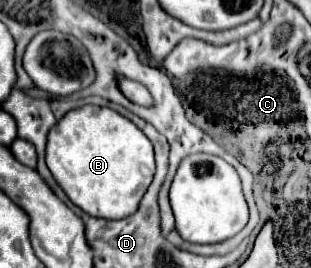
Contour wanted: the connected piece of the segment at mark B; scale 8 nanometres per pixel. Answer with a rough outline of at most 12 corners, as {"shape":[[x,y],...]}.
{"shape":[[109,107],[69,111],[47,167],[93,217],[135,213],[155,177],[141,129]]}

